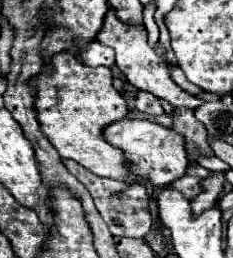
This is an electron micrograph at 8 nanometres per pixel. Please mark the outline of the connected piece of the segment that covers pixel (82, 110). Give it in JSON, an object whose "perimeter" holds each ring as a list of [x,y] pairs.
{"perimeter":[[[67,51],[55,55],[51,71],[43,67],[39,75],[39,123],[43,123],[43,133],[51,139],[63,159],[73,159],[99,177],[133,185],[141,183],[141,179],[129,171],[131,161],[103,137],[103,127],[127,117],[129,113],[127,101],[115,91],[111,79],[113,73],[107,67],[87,67],[79,63],[75,55],[67,55]]]}

